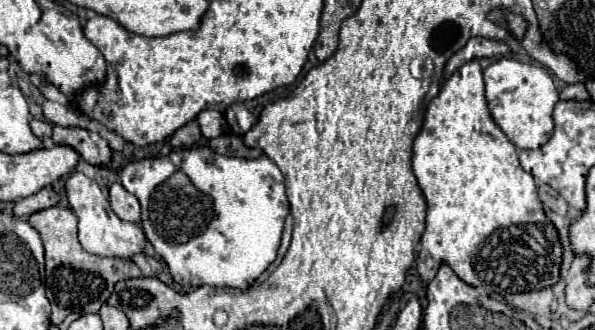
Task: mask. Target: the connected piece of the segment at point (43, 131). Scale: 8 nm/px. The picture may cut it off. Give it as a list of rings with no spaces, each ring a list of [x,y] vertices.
[[[31,119],[31,129],[33,129],[33,133],[35,133],[39,139],[49,141],[53,125],[51,125],[51,123],[47,123],[47,121],[41,121],[41,119]]]

